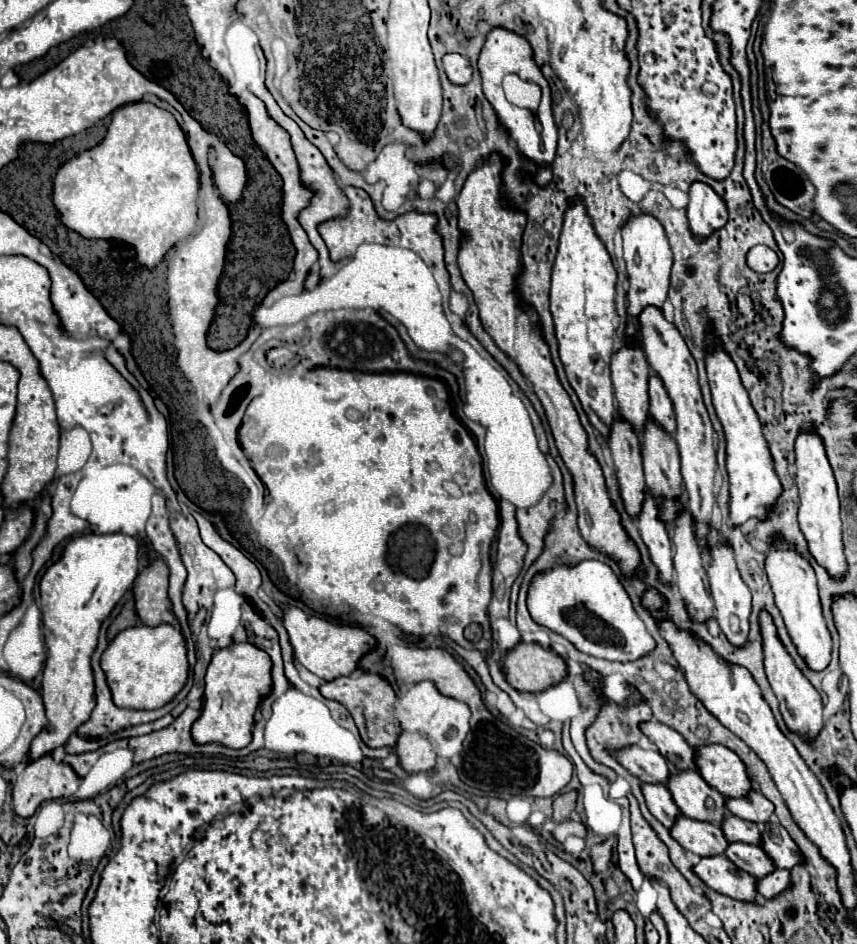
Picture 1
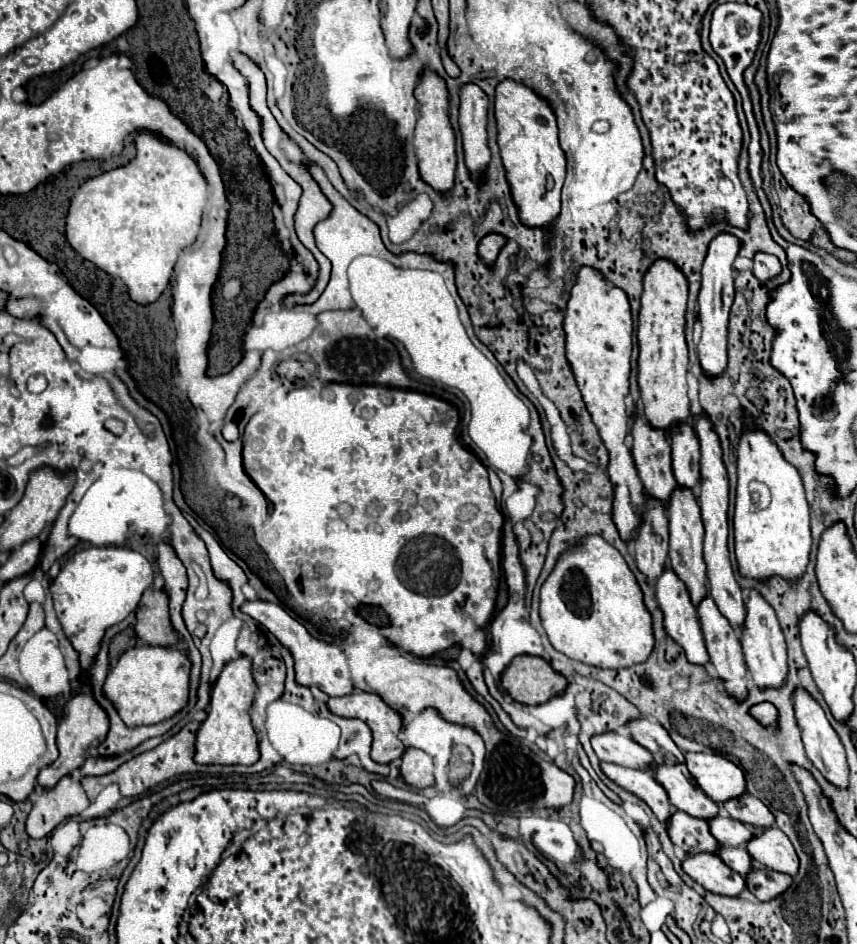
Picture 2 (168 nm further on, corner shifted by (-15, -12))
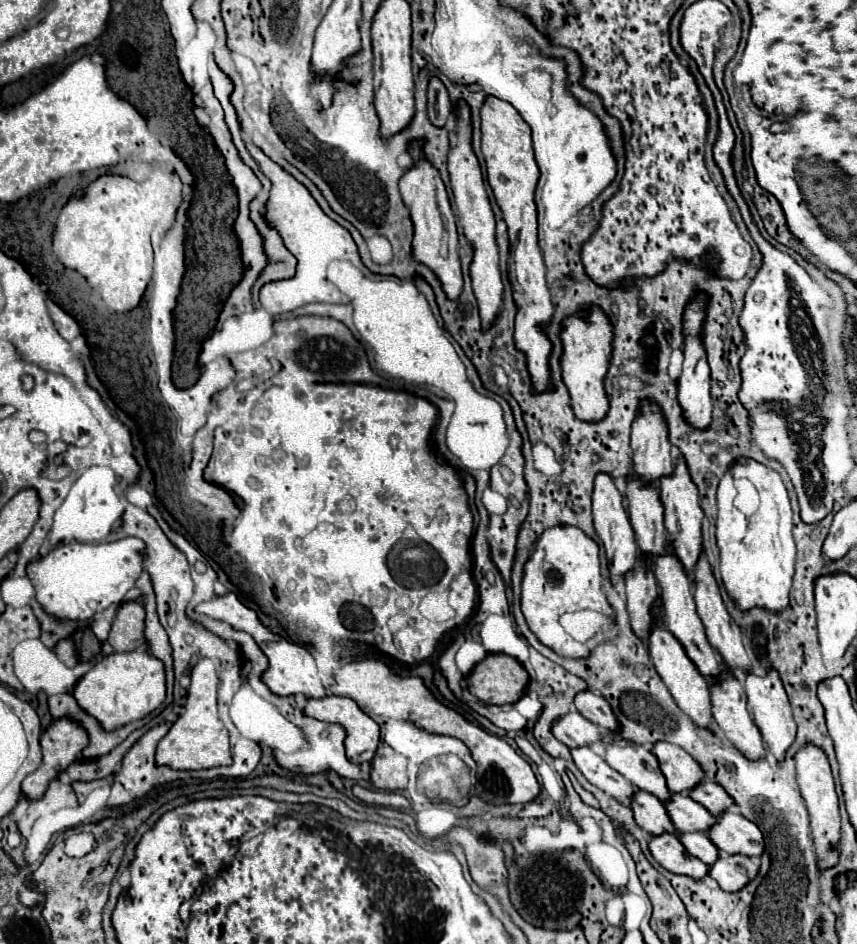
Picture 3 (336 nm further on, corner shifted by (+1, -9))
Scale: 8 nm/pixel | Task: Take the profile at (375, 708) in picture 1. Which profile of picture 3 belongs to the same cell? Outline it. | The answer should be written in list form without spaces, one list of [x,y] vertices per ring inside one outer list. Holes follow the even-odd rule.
[[[330,695],[330,697],[322,697],[322,699],[308,699],[304,713],[318,719],[318,721],[328,721],[328,723],[340,723],[346,729],[346,757],[352,763],[368,763],[372,761],[372,757],[376,755],[378,743],[380,743],[380,727],[378,723],[366,715],[358,703],[350,697],[338,697],[338,695]]]

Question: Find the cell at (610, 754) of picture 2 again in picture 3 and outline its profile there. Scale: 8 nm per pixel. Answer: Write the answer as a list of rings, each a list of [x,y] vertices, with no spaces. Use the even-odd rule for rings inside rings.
[[[572,709],[568,715],[560,717],[560,721],[554,721],[552,733],[558,741],[568,745],[570,749],[588,747],[596,741],[602,741],[600,729],[592,721],[582,717],[576,709]]]

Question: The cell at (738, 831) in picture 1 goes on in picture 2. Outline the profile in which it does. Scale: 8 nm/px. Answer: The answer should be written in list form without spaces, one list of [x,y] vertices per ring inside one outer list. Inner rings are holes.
[[[716,814],[712,820],[708,820],[708,826],[710,826],[712,836],[722,846],[742,846],[754,836],[750,826],[740,824],[738,820],[730,818],[728,814]]]

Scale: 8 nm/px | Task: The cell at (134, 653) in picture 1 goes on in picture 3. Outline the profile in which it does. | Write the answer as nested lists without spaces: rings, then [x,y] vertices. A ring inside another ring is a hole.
[[[146,651],[104,655],[76,685],[74,697],[84,711],[96,717],[104,729],[112,731],[130,721],[142,719],[160,707],[166,699],[164,663]]]

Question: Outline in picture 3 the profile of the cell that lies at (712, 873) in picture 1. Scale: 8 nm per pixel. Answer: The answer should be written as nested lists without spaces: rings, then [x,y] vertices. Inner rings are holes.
[[[664,833],[660,837],[652,837],[650,853],[664,869],[668,869],[670,873],[676,873],[676,875],[688,875],[688,877],[700,881],[710,871],[708,865],[704,865],[700,859],[692,857],[684,849],[684,845],[678,841],[678,837],[670,835],[670,833]]]

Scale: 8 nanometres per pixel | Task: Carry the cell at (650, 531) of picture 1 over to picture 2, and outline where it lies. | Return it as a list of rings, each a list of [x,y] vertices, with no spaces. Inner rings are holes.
[[[670,566],[664,570],[664,574],[656,582],[656,602],[658,602],[658,608],[664,614],[664,624],[662,626],[664,626],[666,636],[672,638],[678,646],[682,646],[690,664],[708,666],[710,656],[708,656],[708,650],[706,650],[706,642],[704,642],[704,636],[702,636],[702,628],[700,628],[700,622],[698,622],[696,608],[690,602],[688,590],[684,588],[684,582],[672,572]]]

